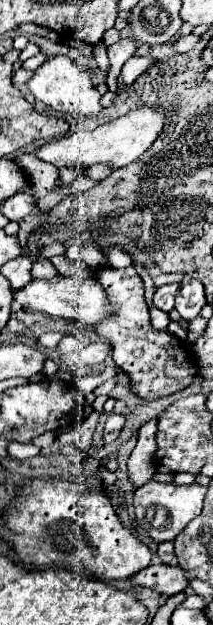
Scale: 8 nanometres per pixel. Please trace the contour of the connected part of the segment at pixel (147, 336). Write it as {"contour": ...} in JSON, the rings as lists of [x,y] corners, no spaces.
{"contour":[[[105,266],[95,270],[95,278],[105,288],[109,302],[113,302],[115,314],[105,318],[105,322],[97,322],[97,326],[87,326],[87,330],[93,330],[99,338],[105,338],[113,346],[113,360],[123,372],[129,374],[133,382],[133,392],[141,398],[151,400],[189,386],[193,378],[193,374],[189,372],[193,356],[189,356],[189,352],[183,348],[183,342],[175,340],[167,330],[157,332],[151,328],[143,280],[135,272],[135,266],[129,268]]]}

